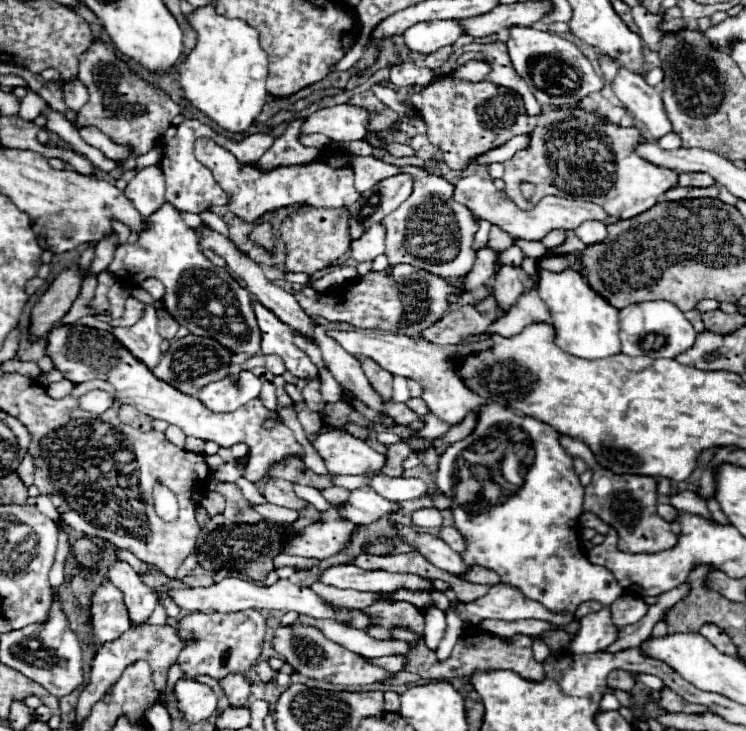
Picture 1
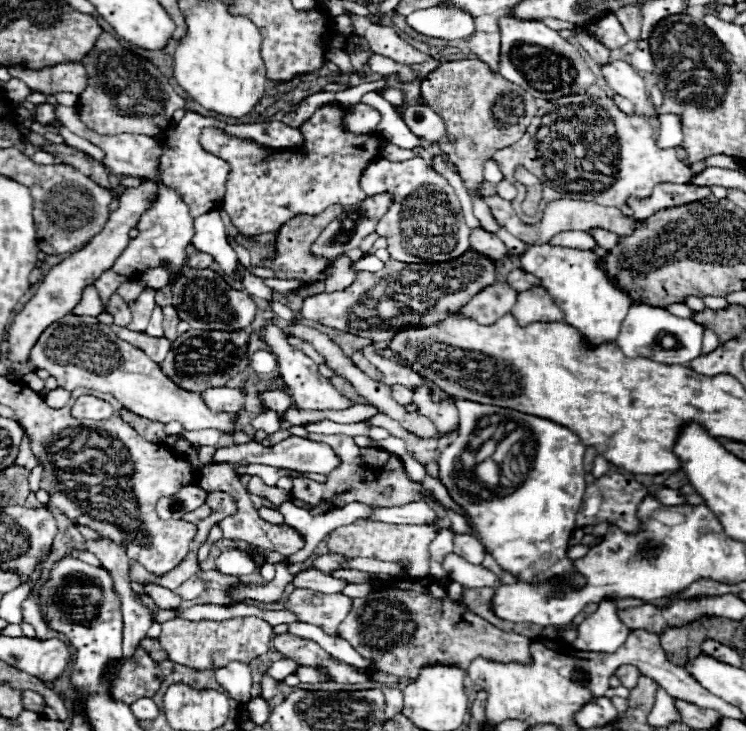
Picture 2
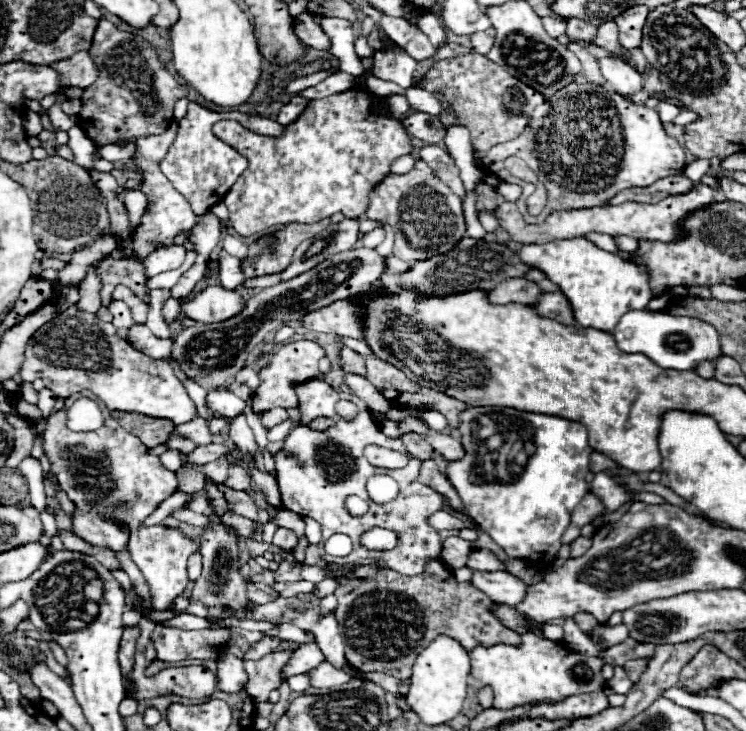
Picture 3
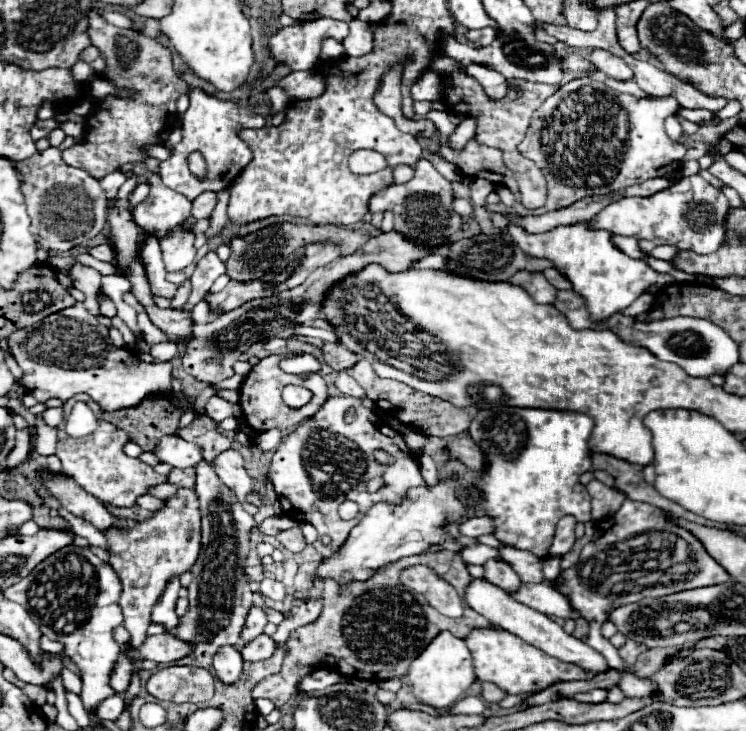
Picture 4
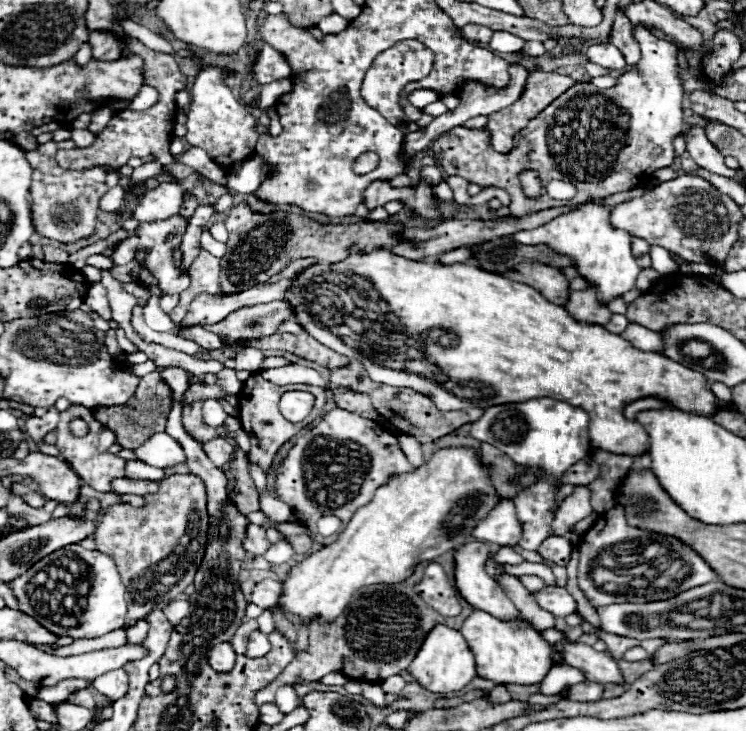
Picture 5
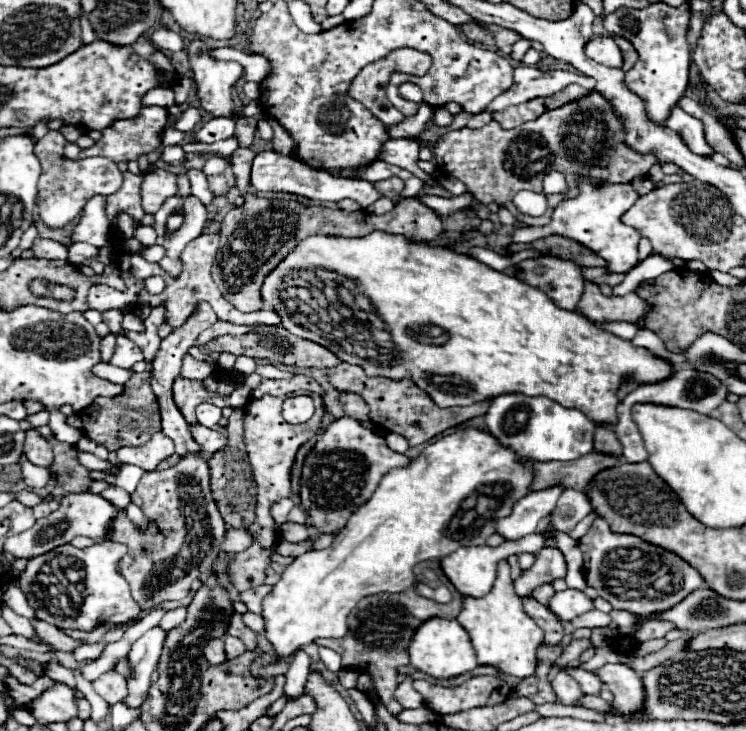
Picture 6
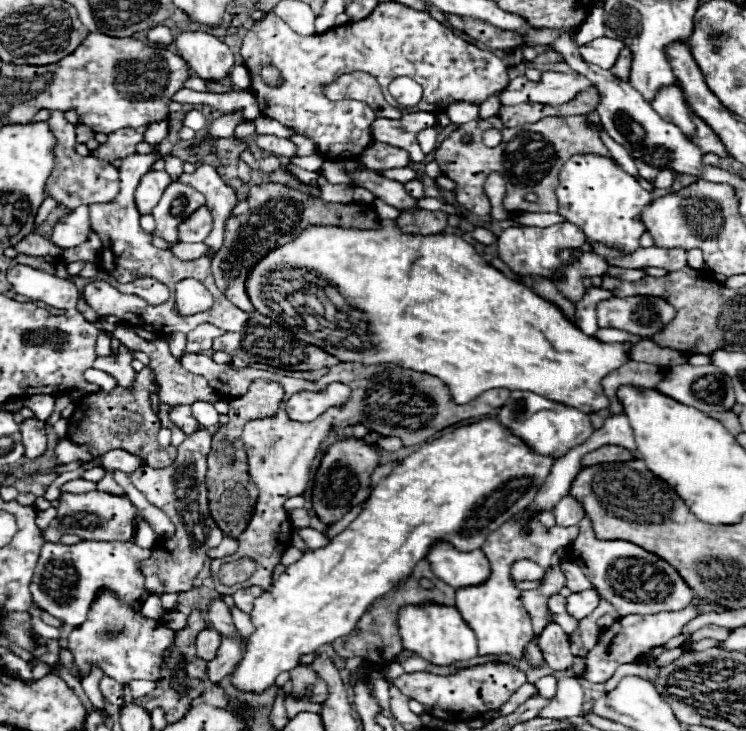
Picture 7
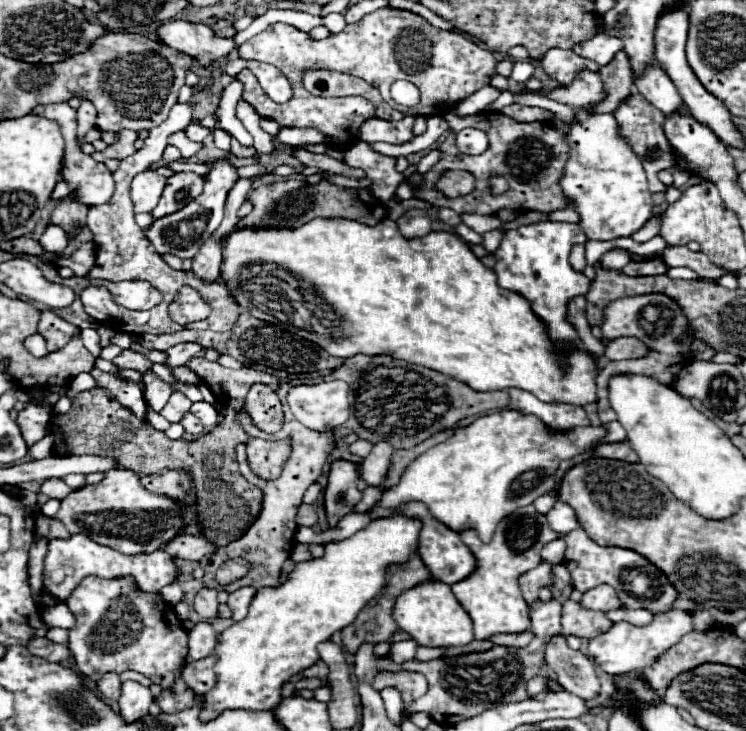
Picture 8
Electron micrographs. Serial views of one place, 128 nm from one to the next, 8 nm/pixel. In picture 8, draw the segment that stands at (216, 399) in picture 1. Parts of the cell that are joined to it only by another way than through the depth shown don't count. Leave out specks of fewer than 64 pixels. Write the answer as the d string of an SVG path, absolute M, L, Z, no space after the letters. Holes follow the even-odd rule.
M194 402L190 412L204 424L204 426L214 426L218 422L218 410L208 404L208 402Z

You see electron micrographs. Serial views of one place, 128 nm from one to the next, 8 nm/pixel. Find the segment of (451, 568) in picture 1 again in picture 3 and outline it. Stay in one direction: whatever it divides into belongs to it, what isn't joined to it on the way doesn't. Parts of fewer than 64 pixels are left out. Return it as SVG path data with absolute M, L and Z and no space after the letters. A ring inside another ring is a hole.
M476 570L472 576L474 586L486 592L496 604L506 604L514 608L522 598L526 598L528 584L514 578L508 572L480 572Z

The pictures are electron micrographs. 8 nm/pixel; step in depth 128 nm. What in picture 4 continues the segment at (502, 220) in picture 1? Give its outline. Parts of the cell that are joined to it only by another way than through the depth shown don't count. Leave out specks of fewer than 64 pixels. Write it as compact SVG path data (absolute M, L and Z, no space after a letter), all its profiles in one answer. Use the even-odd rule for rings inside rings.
M688 176L682 178L678 184L660 190L658 194L652 194L648 198L622 198L610 206L606 206L600 214L596 214L592 218L594 228L598 230L608 230L612 234L626 234L638 240L652 240L656 246L662 244L670 244L676 246L680 250L694 250L696 254L712 254L714 250L718 250L722 246L722 238L726 236L726 214L730 212L730 202L728 198L716 190L714 186L710 186L702 176Z

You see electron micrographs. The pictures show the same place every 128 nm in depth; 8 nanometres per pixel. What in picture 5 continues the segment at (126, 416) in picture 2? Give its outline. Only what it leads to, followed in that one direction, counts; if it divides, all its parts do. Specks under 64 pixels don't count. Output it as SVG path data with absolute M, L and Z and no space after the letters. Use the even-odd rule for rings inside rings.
M150 372L146 376L140 378L138 390L128 398L126 404L122 406L98 406L94 408L94 418L106 426L108 430L114 432L116 436L116 444L120 444L126 450L134 450L138 448L144 440L148 440L152 434L160 432L166 428L166 418L170 412L170 388L162 382L158 372ZM196 383L194 386L190 386L183 396L182 403L192 403L192 402L204 402L208 399L221 400L228 395L228 393L220 386L213 384L201 384Z

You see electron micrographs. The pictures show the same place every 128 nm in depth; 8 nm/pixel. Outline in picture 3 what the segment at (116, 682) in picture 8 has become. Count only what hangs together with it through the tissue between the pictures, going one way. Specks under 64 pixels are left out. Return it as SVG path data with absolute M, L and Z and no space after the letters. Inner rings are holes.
M126 628L120 640L120 650L118 650L118 660L120 660L120 670L122 678L128 678L132 664L134 664L134 652L136 652L136 638L138 638L138 628Z

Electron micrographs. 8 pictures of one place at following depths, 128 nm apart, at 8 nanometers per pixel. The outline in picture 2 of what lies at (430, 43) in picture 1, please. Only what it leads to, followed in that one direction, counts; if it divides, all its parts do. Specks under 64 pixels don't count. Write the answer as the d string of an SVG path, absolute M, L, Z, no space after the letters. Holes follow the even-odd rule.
M438 4L430 10L418 10L406 16L406 22L416 32L442 40L470 38L476 32L472 14L458 10L458 6L446 6L446 4Z

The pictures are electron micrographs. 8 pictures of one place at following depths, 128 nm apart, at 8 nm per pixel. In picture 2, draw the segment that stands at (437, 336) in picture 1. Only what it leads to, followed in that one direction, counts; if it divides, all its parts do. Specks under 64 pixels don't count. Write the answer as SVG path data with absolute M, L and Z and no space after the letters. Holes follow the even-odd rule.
M500 282L500 284L494 284L486 290L482 290L480 294L476 294L460 310L466 316L472 316L474 320L478 320L480 324L492 324L500 316L510 312L514 308L516 300L518 300L518 292L510 284Z

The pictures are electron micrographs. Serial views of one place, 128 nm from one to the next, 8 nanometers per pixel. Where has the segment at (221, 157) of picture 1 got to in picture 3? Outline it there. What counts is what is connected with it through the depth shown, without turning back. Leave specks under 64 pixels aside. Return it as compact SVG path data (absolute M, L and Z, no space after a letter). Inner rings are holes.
M350 88L324 100L312 100L296 122L286 126L286 134L280 134L278 138L254 134L238 122L218 122L212 128L214 134L248 158L246 172L238 178L238 182L234 182L224 198L230 214L230 226L240 236L250 236L274 224L314 224L336 212L342 212L346 218L362 218L368 208L370 190L374 190L374 186L378 186L378 182L382 182L382 178L390 172L392 160L414 152L414 144L404 130L402 120L386 118L386 114L378 110L380 104L382 98L366 88Z

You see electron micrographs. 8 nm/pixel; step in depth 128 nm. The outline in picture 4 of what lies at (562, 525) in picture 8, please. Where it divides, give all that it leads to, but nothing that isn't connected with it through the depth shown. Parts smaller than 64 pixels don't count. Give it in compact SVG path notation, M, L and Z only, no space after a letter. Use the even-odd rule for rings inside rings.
M592 480L588 484L588 492L592 496L592 514L596 514L596 518L604 518L608 514L614 514L622 502L626 500L622 492L598 482L598 480ZM474 578L466 586L464 600L474 610L478 610L478 614L482 614L484 618L490 618L490 622L494 622L500 628L512 632L514 636L522 638L524 642L534 644L536 648L544 650L546 654L550 654L554 658L560 658L560 660L570 662L570 664L576 664L576 666L580 666L584 670L594 670L594 674L606 674L610 670L610 666L606 664L606 658L602 654L598 654L594 648L590 648L584 640L576 640L574 636L564 632L564 628L560 624L552 622L548 616L544 616L544 614L540 614L540 612L520 604L520 602L514 602L514 598L510 598L502 588L486 582L484 578Z

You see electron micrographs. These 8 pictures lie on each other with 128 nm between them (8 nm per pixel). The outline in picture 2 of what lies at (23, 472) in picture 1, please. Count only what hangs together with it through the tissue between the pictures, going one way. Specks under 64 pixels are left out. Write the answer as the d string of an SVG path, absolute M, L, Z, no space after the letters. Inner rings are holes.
M24 434L22 438L22 450L18 452L18 458L16 458L16 464L32 470L36 466L36 456L32 454L32 448L30 448L30 438Z

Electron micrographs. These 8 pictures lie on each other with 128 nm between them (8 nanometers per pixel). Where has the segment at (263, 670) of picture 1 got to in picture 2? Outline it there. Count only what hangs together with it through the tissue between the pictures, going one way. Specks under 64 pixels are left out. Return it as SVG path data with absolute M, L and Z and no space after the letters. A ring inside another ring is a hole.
M267 672L263 674L260 685L262 687L261 696L263 699L270 700L274 697L277 682Z

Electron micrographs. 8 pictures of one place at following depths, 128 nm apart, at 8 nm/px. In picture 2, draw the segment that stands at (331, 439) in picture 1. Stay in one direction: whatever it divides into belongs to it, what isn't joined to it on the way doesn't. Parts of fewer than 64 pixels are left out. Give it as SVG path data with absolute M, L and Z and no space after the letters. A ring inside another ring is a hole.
M290 436L286 442L274 444L274 446L262 446L256 442L246 442L240 446L230 446L230 448L216 448L214 452L214 462L246 462L246 464L266 464L266 466L276 466L276 468L288 468L288 470L298 470L298 472L312 472L312 474L328 474L332 468L340 464L336 458L334 450L328 444L322 442L312 442L300 436Z

